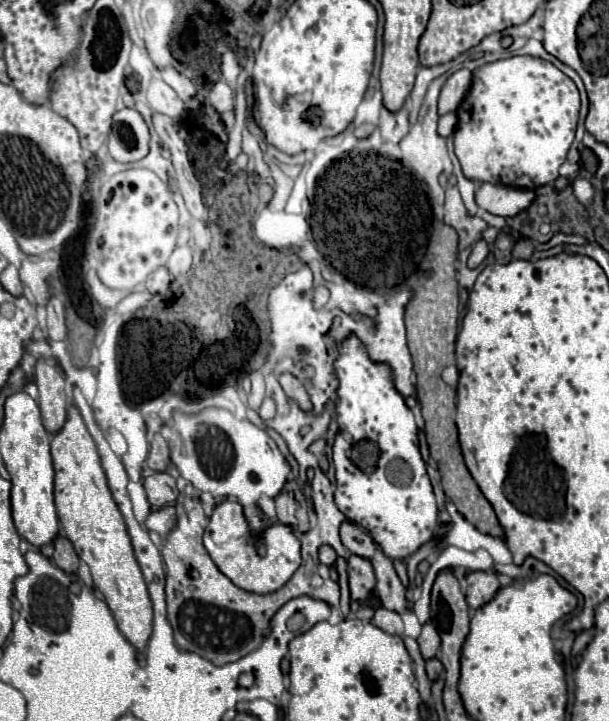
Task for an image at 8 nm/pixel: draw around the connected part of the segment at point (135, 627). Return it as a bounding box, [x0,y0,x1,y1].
[50,405,152,655]

